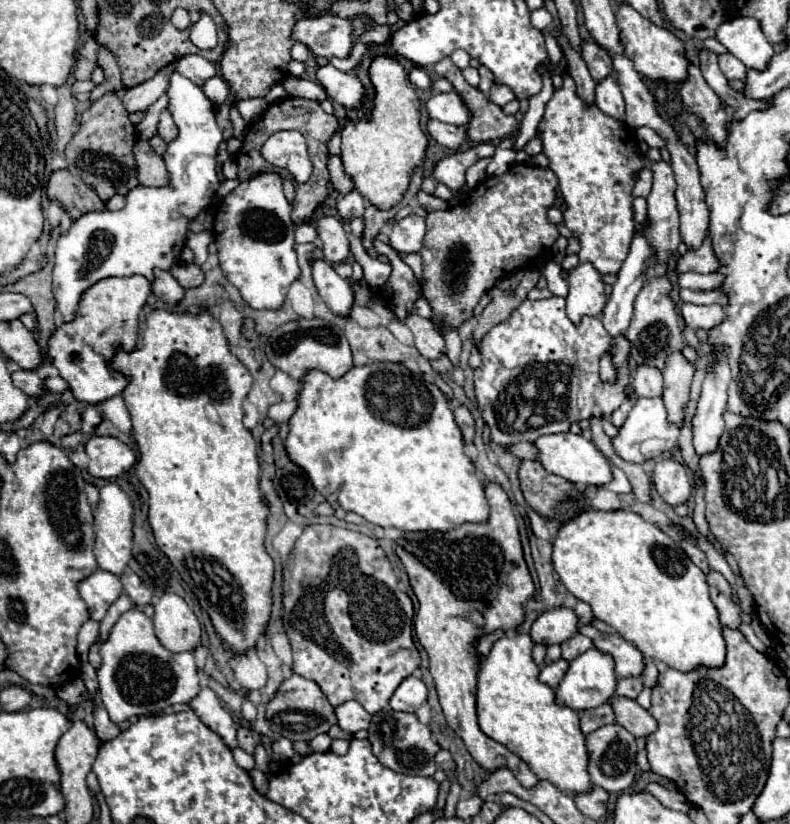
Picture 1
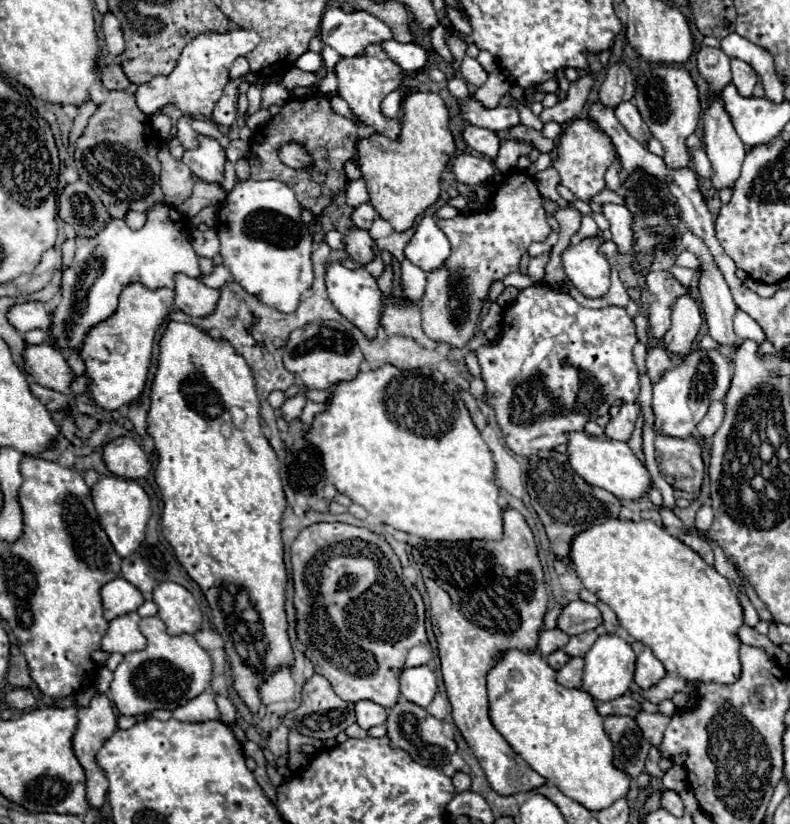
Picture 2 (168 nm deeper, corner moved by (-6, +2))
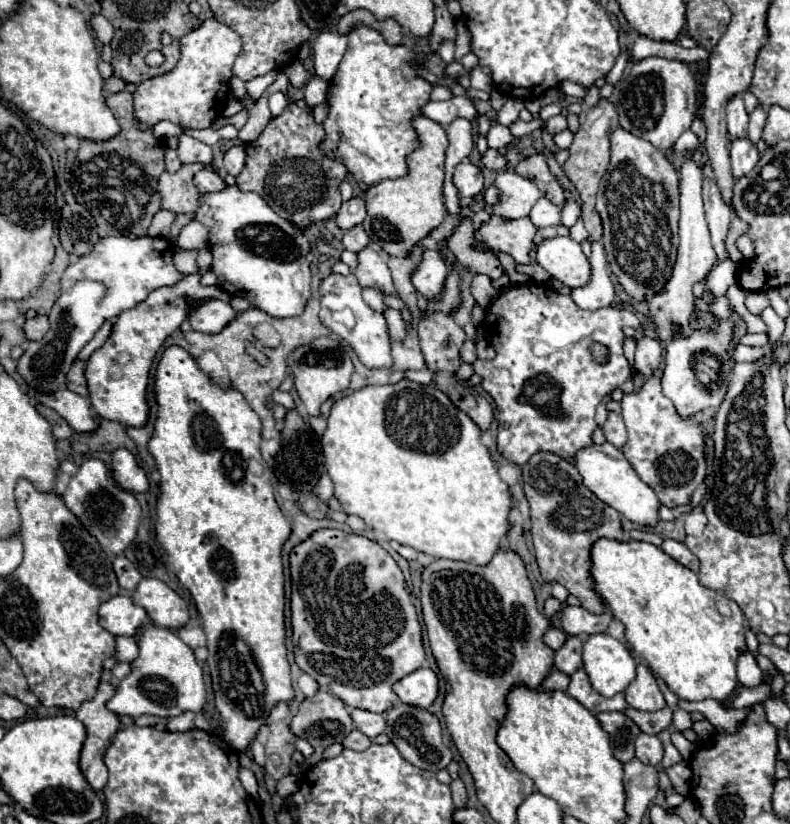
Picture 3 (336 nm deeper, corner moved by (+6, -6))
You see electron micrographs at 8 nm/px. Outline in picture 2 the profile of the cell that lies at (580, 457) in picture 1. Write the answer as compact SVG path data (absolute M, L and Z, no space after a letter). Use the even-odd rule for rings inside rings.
M572 433L568 441L568 457L572 469L584 481L614 493L618 499L644 499L644 493L652 487L648 469L638 461L634 451L624 441L614 441L604 435L594 437L588 433Z

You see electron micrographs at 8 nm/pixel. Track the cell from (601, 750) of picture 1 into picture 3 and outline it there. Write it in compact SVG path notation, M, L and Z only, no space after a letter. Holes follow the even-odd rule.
M610 711L610 713L598 713L596 719L600 721L602 729L610 735L610 745L614 757L626 765L628 761L634 759L634 739L640 733L636 723L622 715L620 711Z

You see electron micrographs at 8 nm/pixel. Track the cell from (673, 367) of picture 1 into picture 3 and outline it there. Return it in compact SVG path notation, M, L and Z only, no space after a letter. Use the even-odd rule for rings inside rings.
M684 161L680 169L680 245L678 245L678 255L676 263L672 267L672 273L664 285L664 289L648 299L650 305L650 315L656 325L658 339L668 343L674 337L678 337L678 327L688 327L688 321L694 311L694 295L692 287L696 281L704 279L708 271L712 269L716 261L716 251L710 243L710 231L708 223L704 217L704 205L702 205L702 171L700 165L690 161Z

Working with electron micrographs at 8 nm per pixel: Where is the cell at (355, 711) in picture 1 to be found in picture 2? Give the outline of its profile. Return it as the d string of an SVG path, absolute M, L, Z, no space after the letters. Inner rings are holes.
M368 699L356 703L356 719L362 729L370 729L374 725L384 725L386 717L388 717L386 707L380 707L378 703L372 703Z

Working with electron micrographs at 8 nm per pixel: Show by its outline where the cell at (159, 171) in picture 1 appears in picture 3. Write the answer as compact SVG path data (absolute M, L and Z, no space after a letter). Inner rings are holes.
M188 163L188 165L182 165L176 173L164 171L158 179L162 209L172 213L196 213L200 205L200 195L192 183L192 175L204 167L208 165Z

